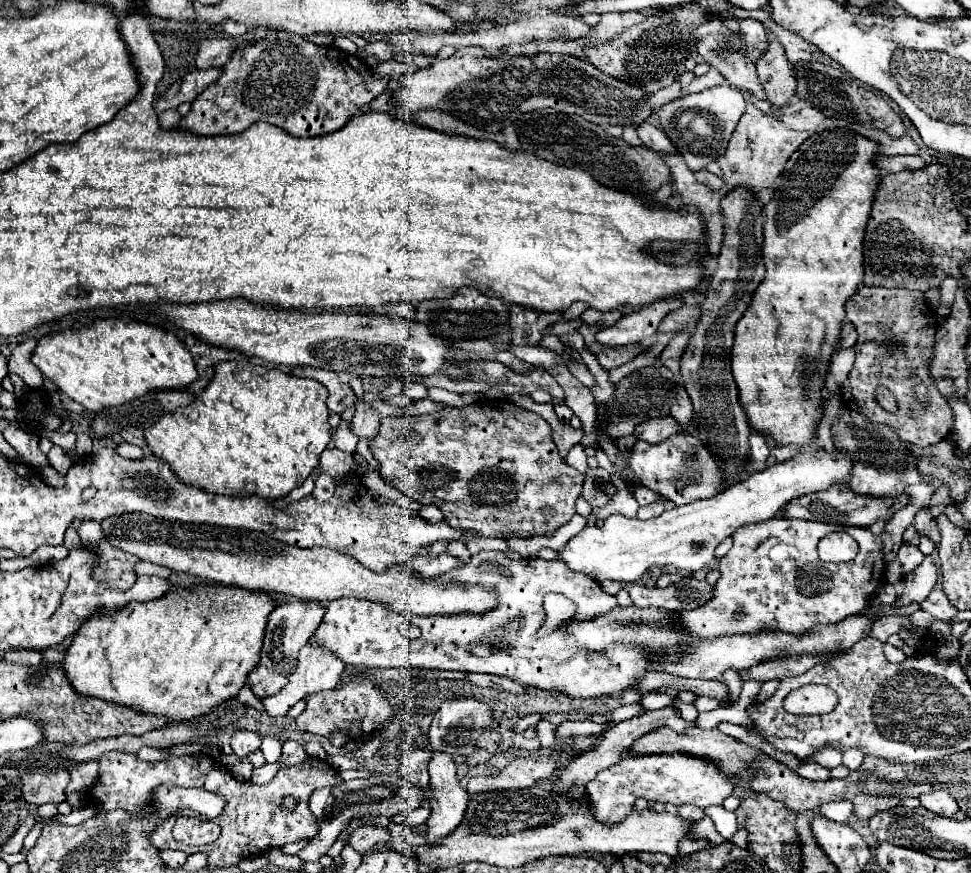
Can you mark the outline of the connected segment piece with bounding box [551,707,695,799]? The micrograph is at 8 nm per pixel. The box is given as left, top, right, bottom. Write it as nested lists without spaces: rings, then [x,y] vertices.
[[[671,707],[657,709],[657,711],[647,711],[647,713],[637,715],[637,717],[633,717],[633,719],[621,721],[621,723],[613,725],[613,727],[601,737],[601,743],[599,743],[593,751],[579,755],[579,757],[573,759],[559,775],[555,775],[555,777],[553,777],[553,779],[555,779],[555,785],[553,785],[551,791],[553,791],[553,793],[559,793],[559,795],[563,795],[563,797],[567,797],[567,799],[571,799],[571,787],[585,785],[585,783],[591,781],[599,771],[607,769],[609,765],[619,763],[619,761],[625,757],[625,753],[627,753],[627,749],[631,747],[631,743],[633,743],[635,739],[639,739],[641,735],[645,735],[645,733],[649,733],[649,731],[653,731],[653,729],[659,729],[659,727],[669,727],[678,733],[682,733],[685,729],[693,726],[695,726],[694,722],[684,721],[679,715],[673,715],[673,709],[671,709]]]

